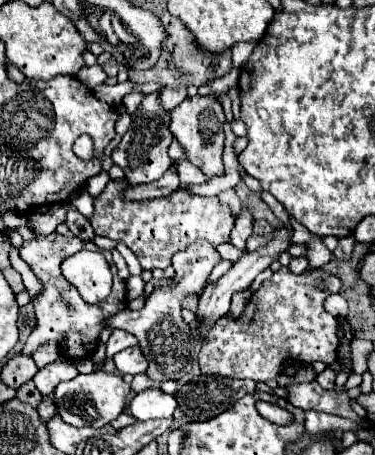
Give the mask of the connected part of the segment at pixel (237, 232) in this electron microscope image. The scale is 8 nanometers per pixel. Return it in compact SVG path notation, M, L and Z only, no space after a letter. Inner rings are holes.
M243 208L241 216L235 220L235 228L231 232L231 244L237 248L245 248L247 238L251 236L251 226L253 226L253 218L251 214Z

